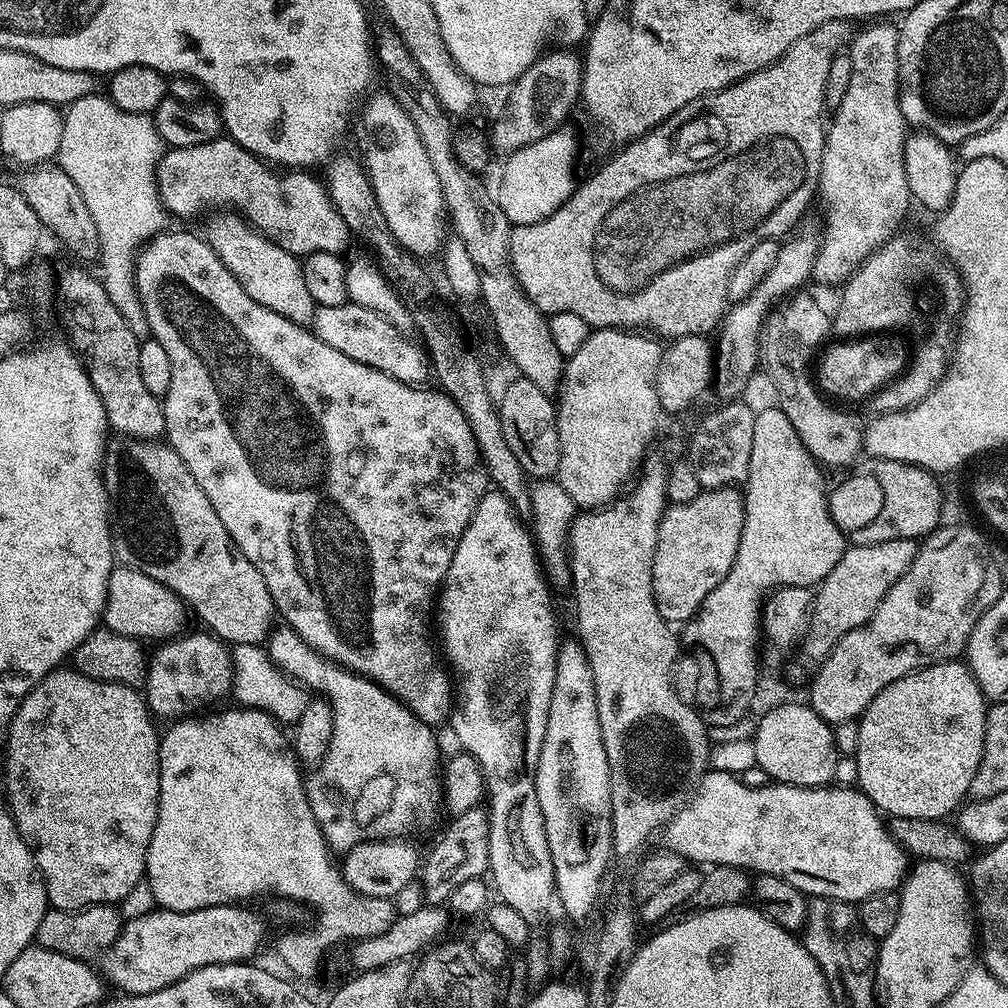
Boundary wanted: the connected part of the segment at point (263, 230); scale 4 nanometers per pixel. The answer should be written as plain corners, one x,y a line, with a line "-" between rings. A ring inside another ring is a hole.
217,138
198,146
169,147
156,165
156,191
173,217
200,216
207,208
237,208
261,236
298,258
312,252
341,255
350,233
325,181
315,180
308,170
288,170
285,176
276,172
235,140

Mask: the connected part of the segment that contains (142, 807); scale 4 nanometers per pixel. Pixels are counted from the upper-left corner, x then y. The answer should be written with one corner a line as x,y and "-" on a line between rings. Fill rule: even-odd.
57,667
38,686
34,686
21,699
11,724
6,729
8,735
8,757
4,760
4,788
8,801
8,811
12,813
16,828
28,843
36,864
44,875
48,887
48,903
58,910
81,912
91,904
119,905
146,876
148,867
148,847
154,834
154,826
160,809
160,736
154,725
154,717
147,703
135,687
127,684
111,684
105,680
95,680
83,676
75,667

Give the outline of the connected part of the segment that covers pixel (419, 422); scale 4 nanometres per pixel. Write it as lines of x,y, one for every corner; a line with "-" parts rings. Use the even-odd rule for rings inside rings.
165,230
159,236
148,240
139,249
136,257
136,285
138,286
138,294
142,298
142,306
146,310
146,318
149,320
151,339
157,340
162,346
162,350
166,350
166,354
170,358
170,390
162,400
167,443
171,444
173,450
186,462
186,466
194,474
194,482
198,482
198,486
202,486
202,490
206,490
206,498
210,498
210,506
214,506
214,510
218,510
218,518
222,518
222,526
226,526
226,530
231,534
232,541
238,546
240,553
246,558
250,558
250,562
254,562
254,566
262,574
262,578
270,590
270,598
276,603
276,612
280,614
284,612
285,620
283,621
295,629
296,633
317,652
323,653
324,656
343,664
345,668
350,668
361,676
367,676
369,680
376,681
381,688
391,692
393,696
407,704
408,709
422,723
429,726
437,726
436,724
442,723
443,720
445,723
452,715
454,684
447,671
444,671
445,673
432,672
432,667
436,664
436,656
432,653
431,646
428,645
428,619
431,616
433,619
434,605
437,603
444,575
448,573
452,565
454,550
458,550
458,542
462,538
466,526
470,526
478,502
490,488
487,470
484,468
483,460
479,454
478,442
475,441
474,434
471,433
470,425
463,416
462,410
443,391
430,392
426,386
403,384
398,382
398,378
390,378
390,374
382,374
382,370
374,370
362,362
354,362
354,358
346,358
346,354
342,354
342,350
334,350
334,346
326,346
326,342
322,342
316,336
315,331
309,330
305,325
290,322
286,318
282,318
282,314
274,314
274,310
266,310
266,306
254,302
254,298
250,298
250,294
246,294
246,290
242,290
238,278
234,278
234,274
230,274
230,270
220,260
220,255
214,251
211,243
205,237
203,240
202,237
195,236
192,232

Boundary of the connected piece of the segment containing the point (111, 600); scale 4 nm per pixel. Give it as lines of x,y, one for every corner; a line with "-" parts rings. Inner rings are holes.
113,567
108,579
108,593
104,603
102,624
105,629
119,636
129,636
141,642
163,642
175,637
184,624
186,605
162,582
142,574
136,568
-
180,628
180,629
179,629

